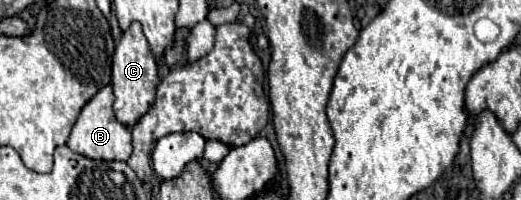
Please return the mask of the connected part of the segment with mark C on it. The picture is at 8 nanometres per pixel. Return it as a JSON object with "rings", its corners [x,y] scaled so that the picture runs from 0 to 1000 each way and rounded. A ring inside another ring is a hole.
{"rings":[[[257,110],[234,180],[234,200],[223,230],[219,300],[215,300],[215,440],[219,440],[219,570],[223,600],[246,640],[253,640],[296,520],[299,430],[303,430],[303,330],[296,300],[296,270],[288,260],[284,200],[273,160],[273,130]]]}

